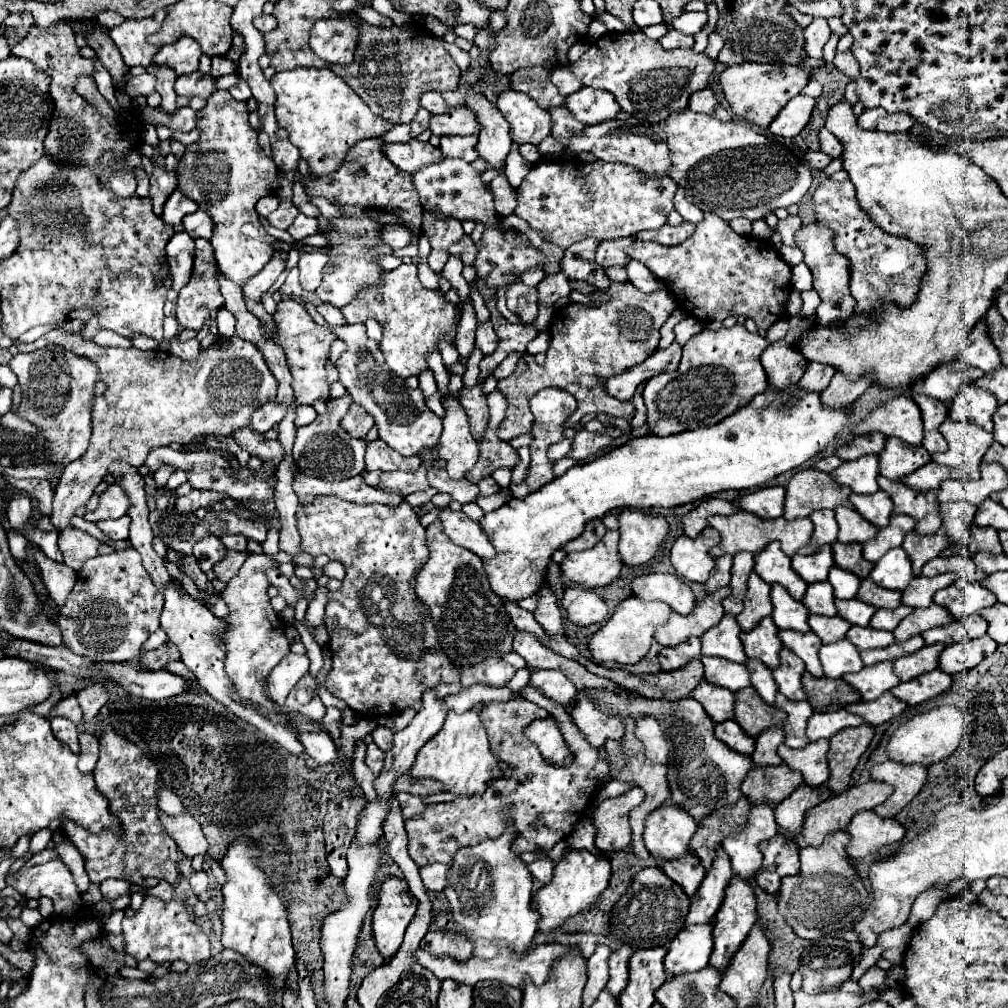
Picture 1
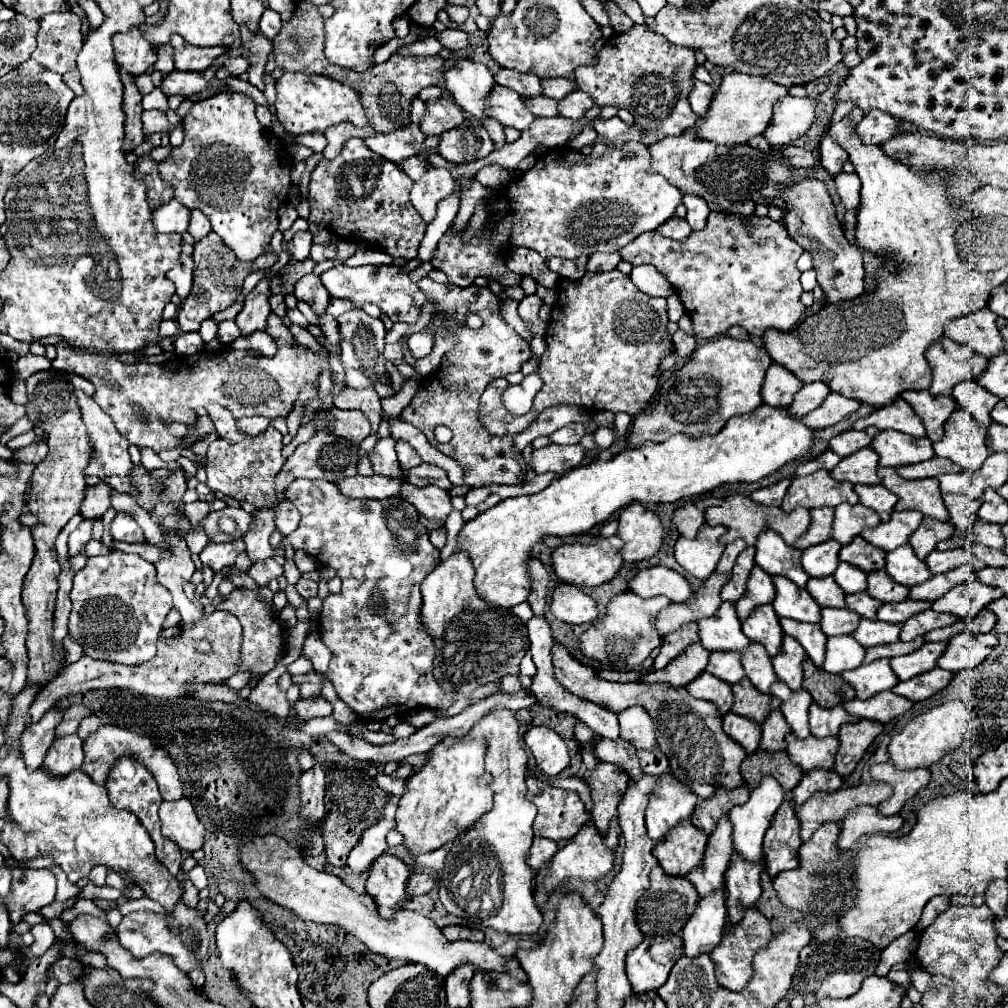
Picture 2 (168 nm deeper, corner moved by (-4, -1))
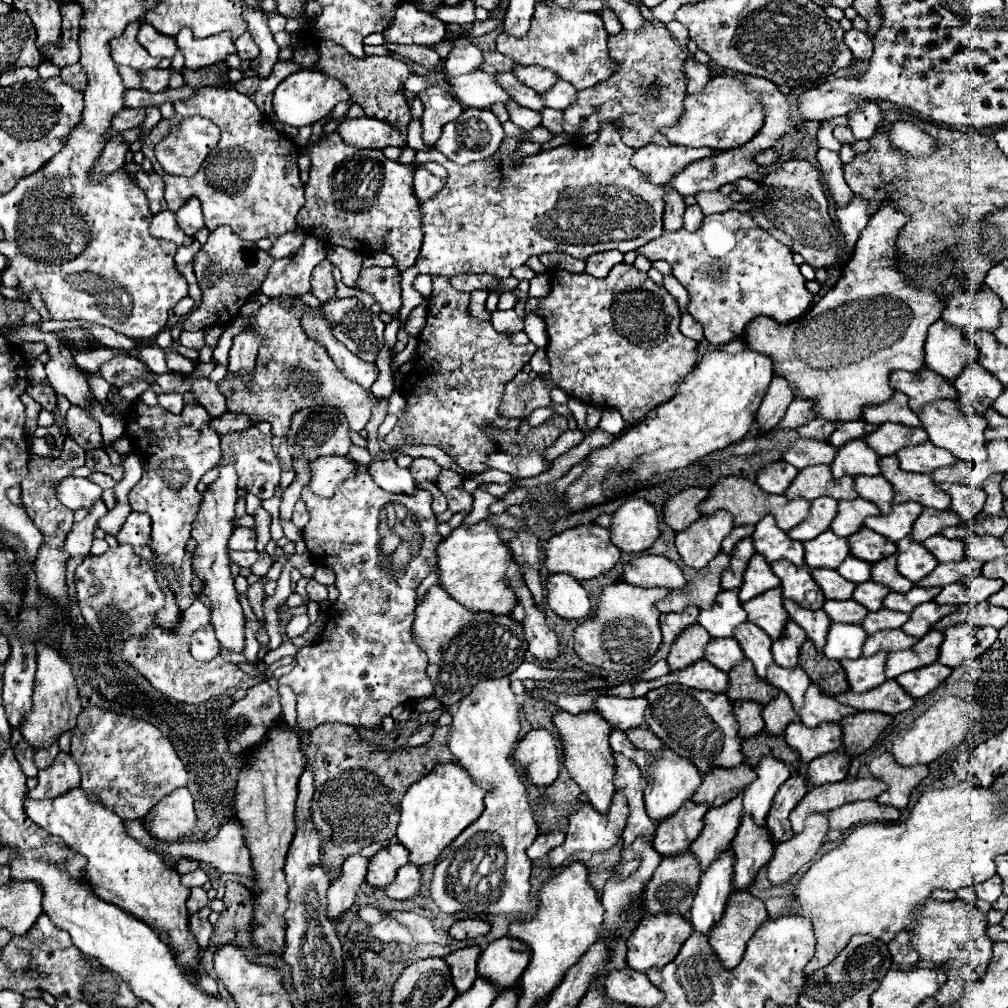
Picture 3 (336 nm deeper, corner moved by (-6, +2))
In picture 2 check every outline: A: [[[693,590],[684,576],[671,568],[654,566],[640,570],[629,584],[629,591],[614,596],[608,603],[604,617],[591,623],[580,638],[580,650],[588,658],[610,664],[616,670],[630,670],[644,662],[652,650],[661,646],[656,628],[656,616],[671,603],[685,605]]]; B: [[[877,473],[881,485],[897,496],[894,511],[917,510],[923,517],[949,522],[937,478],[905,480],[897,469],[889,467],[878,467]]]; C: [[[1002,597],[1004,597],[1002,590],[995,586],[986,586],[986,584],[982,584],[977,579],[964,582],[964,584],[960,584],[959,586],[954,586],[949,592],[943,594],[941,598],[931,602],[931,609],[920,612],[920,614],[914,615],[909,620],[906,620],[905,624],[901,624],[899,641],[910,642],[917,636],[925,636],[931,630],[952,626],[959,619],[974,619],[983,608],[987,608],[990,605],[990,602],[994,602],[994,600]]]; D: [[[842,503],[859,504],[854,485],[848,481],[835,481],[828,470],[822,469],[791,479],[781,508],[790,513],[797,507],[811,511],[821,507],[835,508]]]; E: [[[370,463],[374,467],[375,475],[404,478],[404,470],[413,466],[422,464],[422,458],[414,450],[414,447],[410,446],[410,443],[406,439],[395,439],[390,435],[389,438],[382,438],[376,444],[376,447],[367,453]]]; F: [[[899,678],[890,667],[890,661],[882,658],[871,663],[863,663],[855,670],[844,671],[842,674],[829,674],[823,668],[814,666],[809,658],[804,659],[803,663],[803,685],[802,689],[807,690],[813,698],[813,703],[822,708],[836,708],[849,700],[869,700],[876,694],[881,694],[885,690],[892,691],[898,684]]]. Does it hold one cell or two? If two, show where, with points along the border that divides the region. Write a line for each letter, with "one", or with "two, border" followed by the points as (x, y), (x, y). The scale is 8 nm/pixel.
A: two, border (629, 591), (633, 591), (641, 597), (661, 595), (667, 597), (671, 602)
B: one
C: two, border (931, 609), (952, 613), (958, 619)
D: one
E: two, border (396, 439), (394, 442), (395, 454), (397, 462), (403, 470)
F: two, border (839, 674), (853, 688), (856, 697)

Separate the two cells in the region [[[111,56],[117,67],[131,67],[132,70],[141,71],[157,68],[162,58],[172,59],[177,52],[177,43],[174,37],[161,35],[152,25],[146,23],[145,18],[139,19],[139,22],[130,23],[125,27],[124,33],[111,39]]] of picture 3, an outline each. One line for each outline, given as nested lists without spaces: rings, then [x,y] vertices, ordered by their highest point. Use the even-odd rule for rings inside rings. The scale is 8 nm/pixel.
[[[145,18],[139,19],[140,29],[137,33],[138,42],[148,50],[153,57],[172,59],[177,52],[177,43],[174,37],[161,35],[152,25],[146,23]]]
[[[139,22],[130,23],[125,27],[124,33],[111,39],[111,56],[117,67],[131,67],[132,70],[141,71],[157,68],[162,61],[161,57],[153,57],[148,50],[138,42],[137,33]]]

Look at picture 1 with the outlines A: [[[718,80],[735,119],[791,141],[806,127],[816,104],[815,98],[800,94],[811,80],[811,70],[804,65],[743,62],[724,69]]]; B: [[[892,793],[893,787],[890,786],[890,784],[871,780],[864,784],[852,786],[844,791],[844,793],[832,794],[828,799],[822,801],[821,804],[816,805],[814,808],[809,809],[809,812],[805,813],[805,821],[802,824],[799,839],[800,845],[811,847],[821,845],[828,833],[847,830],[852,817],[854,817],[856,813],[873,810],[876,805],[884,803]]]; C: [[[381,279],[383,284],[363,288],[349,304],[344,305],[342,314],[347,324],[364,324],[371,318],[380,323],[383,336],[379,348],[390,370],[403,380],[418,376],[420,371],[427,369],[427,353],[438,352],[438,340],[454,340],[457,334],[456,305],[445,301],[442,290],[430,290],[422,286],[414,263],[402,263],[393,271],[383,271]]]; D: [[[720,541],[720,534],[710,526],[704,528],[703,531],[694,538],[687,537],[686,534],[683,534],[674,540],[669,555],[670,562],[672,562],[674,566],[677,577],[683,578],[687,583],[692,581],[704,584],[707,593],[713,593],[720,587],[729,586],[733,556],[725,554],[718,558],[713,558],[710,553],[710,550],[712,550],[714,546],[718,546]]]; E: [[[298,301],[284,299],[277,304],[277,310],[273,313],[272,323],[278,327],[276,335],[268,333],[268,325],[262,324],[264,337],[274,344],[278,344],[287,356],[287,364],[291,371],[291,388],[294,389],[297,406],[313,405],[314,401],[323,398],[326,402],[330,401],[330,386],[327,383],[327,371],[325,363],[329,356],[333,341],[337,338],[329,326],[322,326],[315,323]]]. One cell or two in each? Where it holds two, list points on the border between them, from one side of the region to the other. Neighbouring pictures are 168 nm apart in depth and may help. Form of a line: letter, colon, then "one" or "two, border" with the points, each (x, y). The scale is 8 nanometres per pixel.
A: two, border (799, 94), (794, 96), (773, 117), (766, 130)
B: one
C: one
D: two, border (715, 558), (714, 565), (704, 584)
E: one

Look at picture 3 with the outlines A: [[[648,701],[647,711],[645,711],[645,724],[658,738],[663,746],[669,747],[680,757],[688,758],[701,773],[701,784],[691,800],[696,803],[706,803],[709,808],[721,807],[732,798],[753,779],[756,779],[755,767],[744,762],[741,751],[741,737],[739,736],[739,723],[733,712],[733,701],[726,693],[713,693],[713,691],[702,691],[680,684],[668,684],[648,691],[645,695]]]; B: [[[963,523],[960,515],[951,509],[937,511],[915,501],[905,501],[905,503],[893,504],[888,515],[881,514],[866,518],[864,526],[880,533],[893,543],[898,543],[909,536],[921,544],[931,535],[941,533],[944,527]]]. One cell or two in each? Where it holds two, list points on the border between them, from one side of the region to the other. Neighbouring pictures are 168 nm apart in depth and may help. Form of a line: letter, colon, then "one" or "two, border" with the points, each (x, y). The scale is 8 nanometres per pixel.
A: two, border (743, 762), (730, 767), (714, 766), (701, 774)
B: two, border (924, 507), (913, 521), (909, 535)

